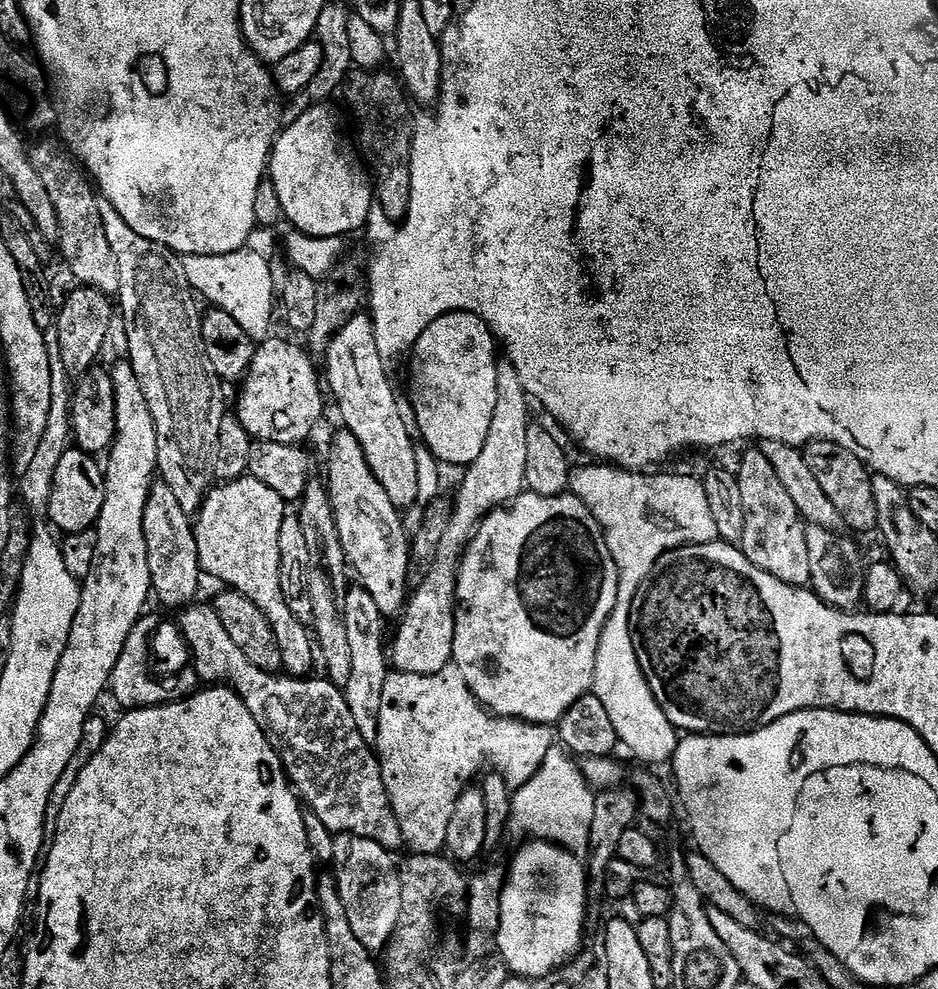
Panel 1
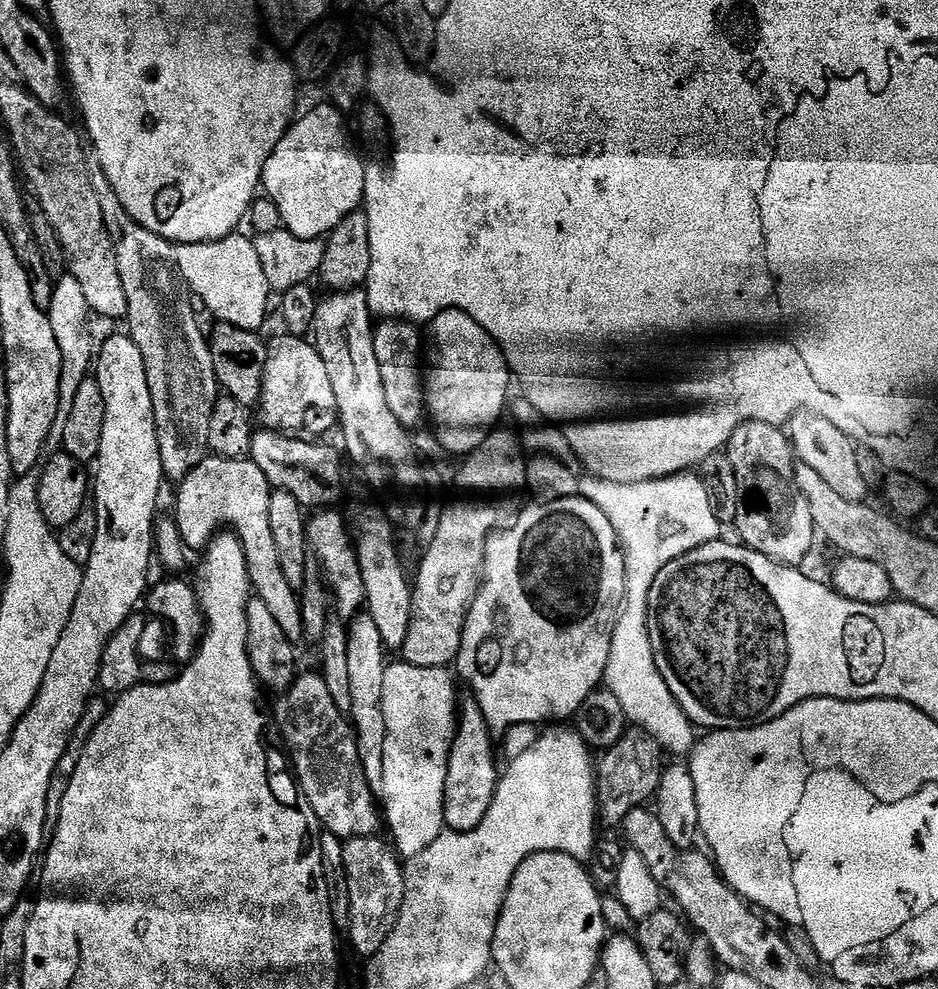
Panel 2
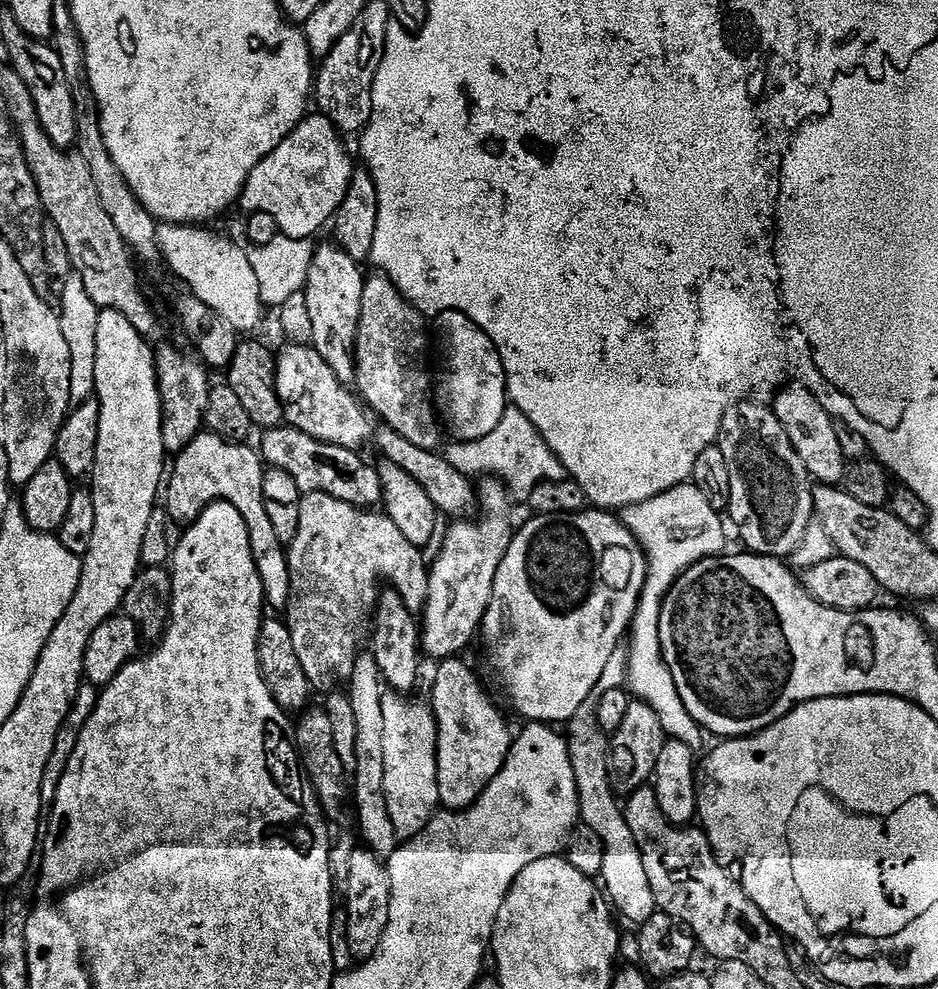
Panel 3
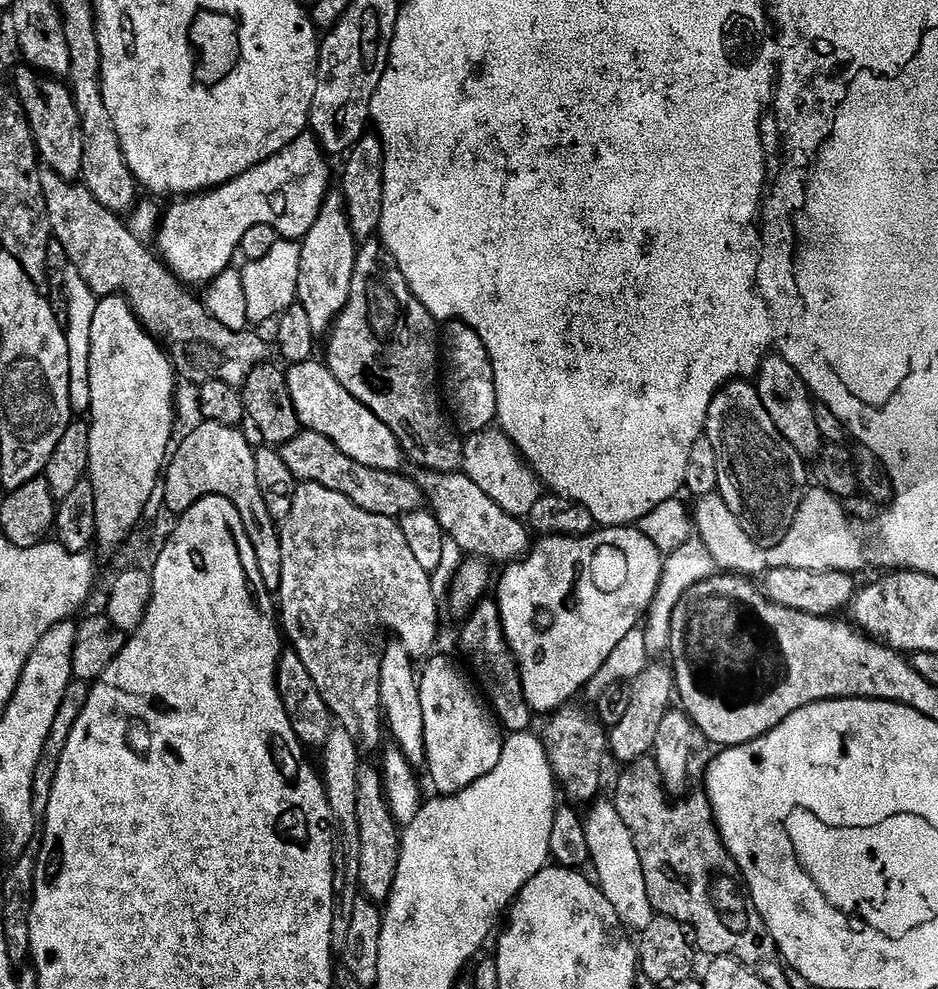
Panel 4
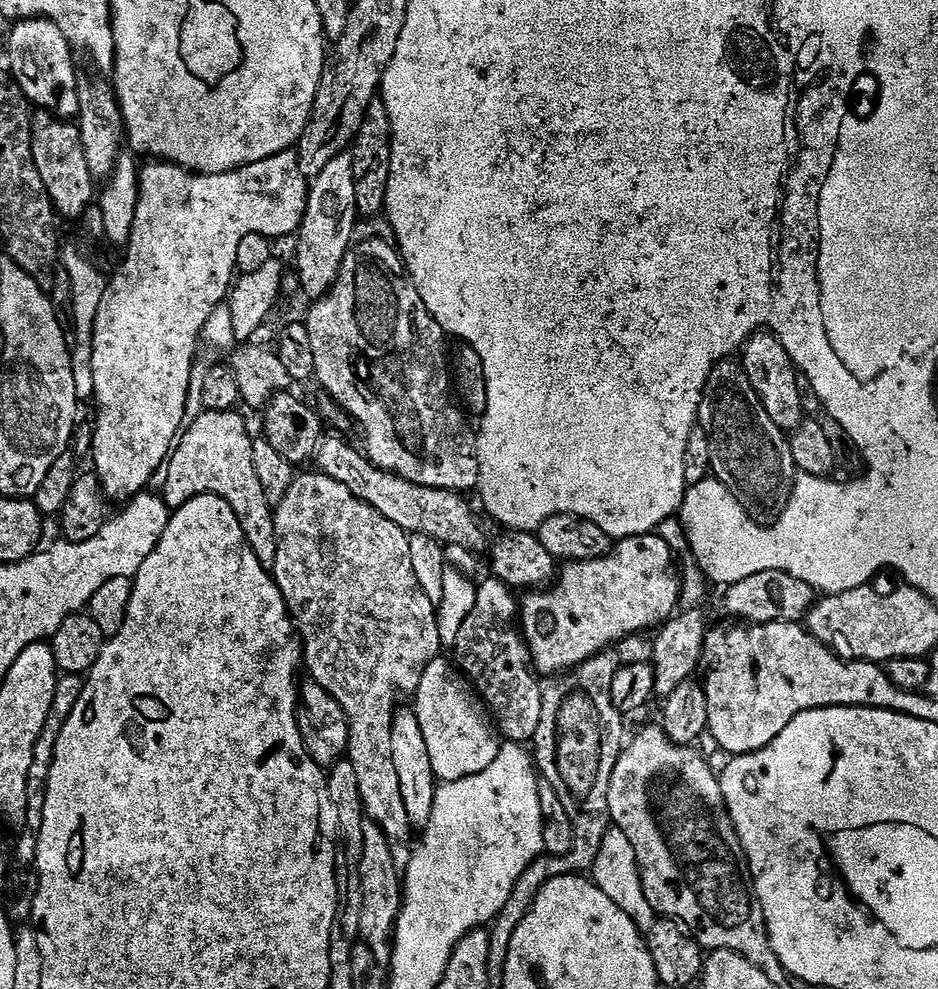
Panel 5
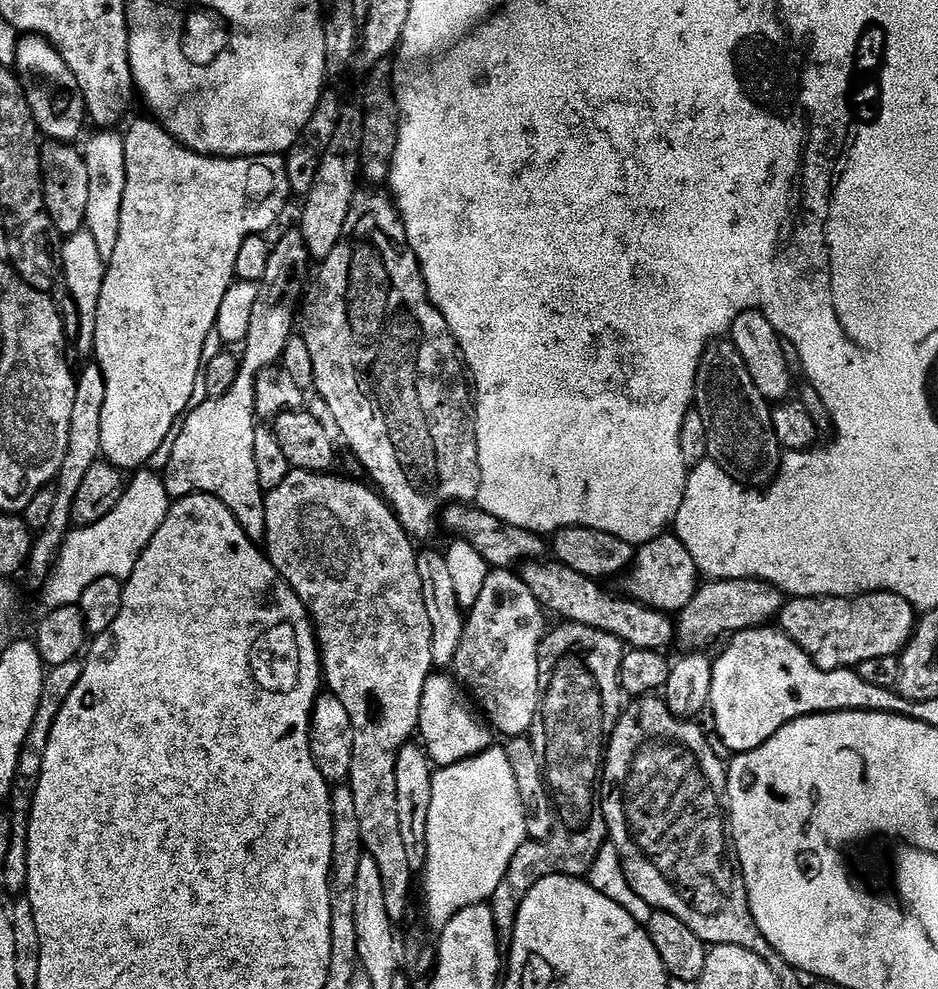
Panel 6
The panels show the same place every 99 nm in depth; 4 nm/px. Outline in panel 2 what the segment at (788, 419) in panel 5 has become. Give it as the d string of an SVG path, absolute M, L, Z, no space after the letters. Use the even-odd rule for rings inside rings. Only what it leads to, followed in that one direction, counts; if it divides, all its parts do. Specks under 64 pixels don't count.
M795 412L786 425L786 435L791 443L795 459L801 464L810 466L816 471L846 502L855 504L865 503L870 496L870 489L862 480L862 475L857 467L856 446L847 436L843 428L834 426L834 422L826 422L813 412Z

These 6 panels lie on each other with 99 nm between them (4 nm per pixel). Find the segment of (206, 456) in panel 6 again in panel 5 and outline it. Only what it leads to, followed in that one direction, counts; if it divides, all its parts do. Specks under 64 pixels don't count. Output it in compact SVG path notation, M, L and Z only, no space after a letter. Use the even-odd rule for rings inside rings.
M204 410L192 425L189 423L183 429L168 457L170 474L167 475L162 495L164 503L172 510L182 507L196 496L221 496L234 510L242 526L242 534L254 550L258 562L270 570L278 554L276 514L274 505L266 502L266 490L262 490L262 485L258 483L258 473L254 470L253 433L248 433L248 424L238 413L236 410Z

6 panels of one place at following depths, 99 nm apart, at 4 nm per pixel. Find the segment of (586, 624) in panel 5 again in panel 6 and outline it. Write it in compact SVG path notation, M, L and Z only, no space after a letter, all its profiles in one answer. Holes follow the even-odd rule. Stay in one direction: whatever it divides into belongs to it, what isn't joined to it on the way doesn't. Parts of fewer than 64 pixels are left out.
M665 534L654 538L649 544L639 545L632 561L631 576L632 581L628 584L629 590L632 591L629 592L631 599L638 600L640 603L648 605L649 608L657 608L659 612L669 614L678 614L692 601L702 580L700 573L696 571L694 558L690 558L690 550L686 550L686 546L682 546L682 542L674 534Z

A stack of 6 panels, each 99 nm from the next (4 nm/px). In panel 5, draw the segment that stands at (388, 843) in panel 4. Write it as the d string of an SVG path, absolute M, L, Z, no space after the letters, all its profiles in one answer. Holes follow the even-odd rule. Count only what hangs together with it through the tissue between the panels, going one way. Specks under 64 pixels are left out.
M365 819L360 851L360 881L362 882L362 922L360 923L360 940L370 950L374 950L374 958L385 966L392 963L392 942L396 930L396 919L400 913L402 896L402 872L396 867L394 854L390 854L390 842L386 834L372 819Z

